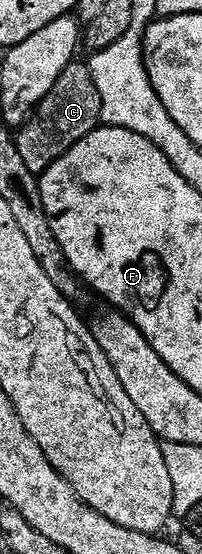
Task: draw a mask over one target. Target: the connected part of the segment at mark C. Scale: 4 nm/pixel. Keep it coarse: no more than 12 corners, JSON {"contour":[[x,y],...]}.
{"contour":[[69,63],[17,128],[41,177],[102,122],[93,70]]}

